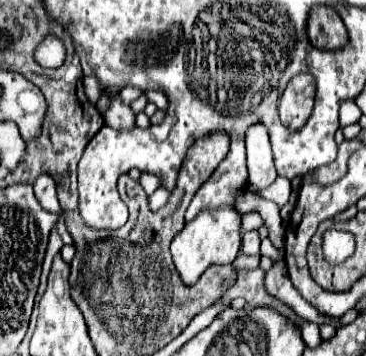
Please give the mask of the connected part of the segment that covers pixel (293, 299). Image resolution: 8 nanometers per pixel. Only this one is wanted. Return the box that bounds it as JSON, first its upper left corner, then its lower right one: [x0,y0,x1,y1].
[265,261,341,328]

